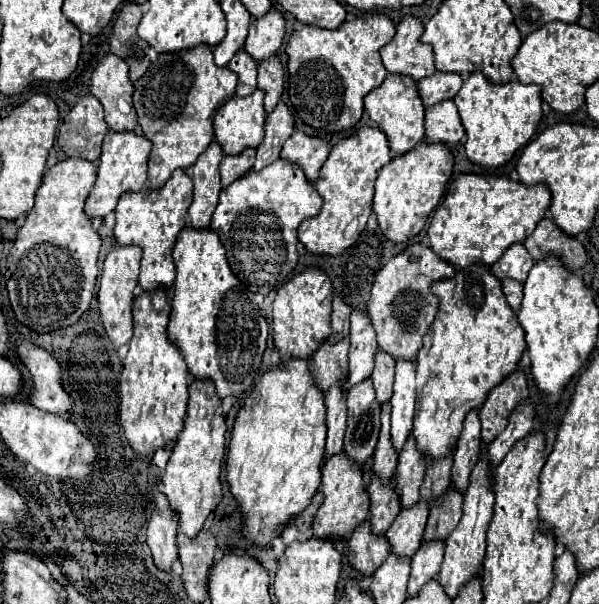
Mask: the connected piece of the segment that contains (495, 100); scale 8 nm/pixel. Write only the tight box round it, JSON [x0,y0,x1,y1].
[455,72,543,168]

